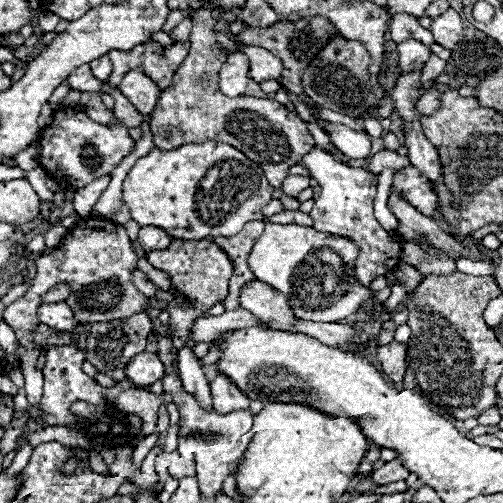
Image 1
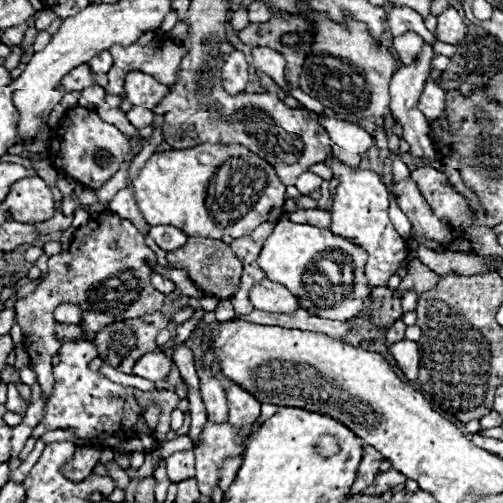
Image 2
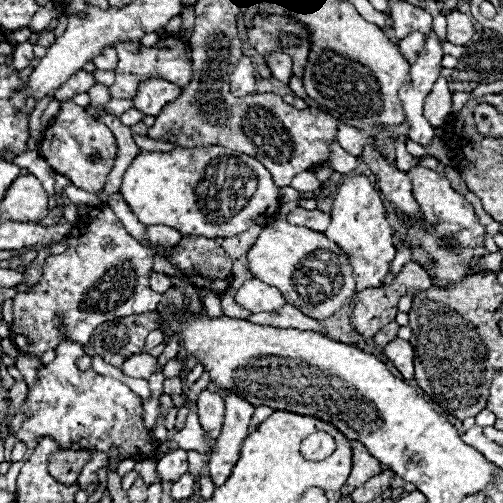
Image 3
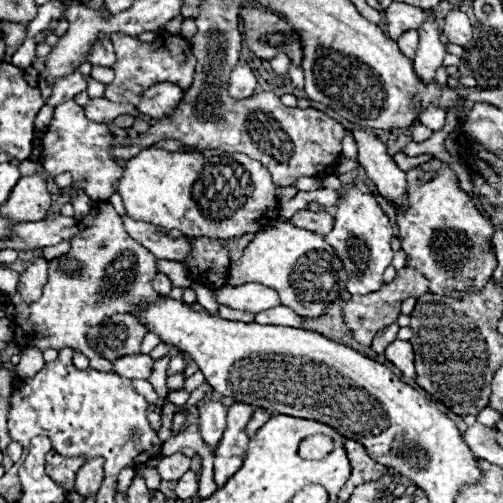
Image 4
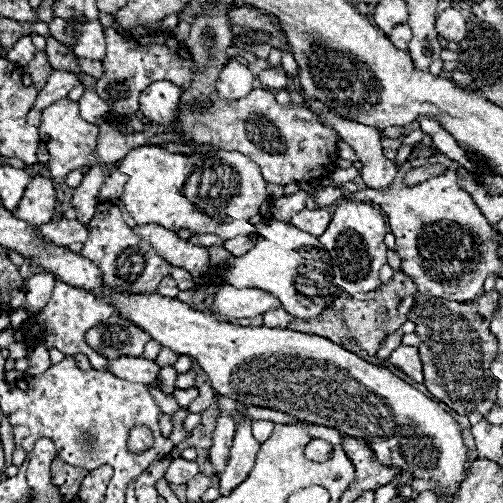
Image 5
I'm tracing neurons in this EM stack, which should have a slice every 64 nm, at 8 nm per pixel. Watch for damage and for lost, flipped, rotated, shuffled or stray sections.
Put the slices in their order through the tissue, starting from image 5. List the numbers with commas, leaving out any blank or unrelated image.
5, 4, 3, 2, 1

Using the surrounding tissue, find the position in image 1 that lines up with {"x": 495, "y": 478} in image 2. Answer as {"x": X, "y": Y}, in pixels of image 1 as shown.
{"x": 494, "y": 475}

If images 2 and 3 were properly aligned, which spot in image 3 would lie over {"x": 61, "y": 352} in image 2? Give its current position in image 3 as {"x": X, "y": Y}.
{"x": 54, "y": 351}

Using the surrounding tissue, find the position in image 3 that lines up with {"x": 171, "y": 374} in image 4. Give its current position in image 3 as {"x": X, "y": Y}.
{"x": 171, "y": 374}

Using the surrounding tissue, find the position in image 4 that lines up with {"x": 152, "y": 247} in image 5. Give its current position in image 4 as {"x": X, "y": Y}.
{"x": 146, "y": 244}

